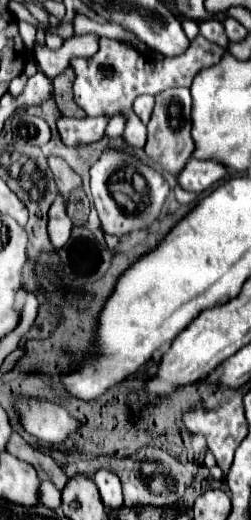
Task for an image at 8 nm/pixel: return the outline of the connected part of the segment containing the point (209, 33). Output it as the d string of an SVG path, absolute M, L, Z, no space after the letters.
M207 19L199 25L199 33L205 35L209 41L221 45L221 47L227 47L229 45L229 39L227 39L227 33L225 33L225 27L219 19Z

